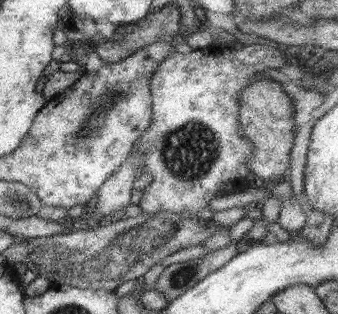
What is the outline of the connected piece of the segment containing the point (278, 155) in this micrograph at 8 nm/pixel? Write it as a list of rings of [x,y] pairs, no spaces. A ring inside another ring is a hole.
[[[269,78],[249,84],[241,90],[239,97],[239,131],[253,143],[253,154],[246,167],[263,180],[285,181],[288,177],[284,176],[284,172],[290,171],[291,152],[295,144],[294,99],[282,89],[281,83]]]

